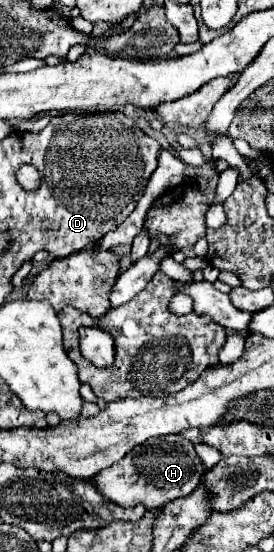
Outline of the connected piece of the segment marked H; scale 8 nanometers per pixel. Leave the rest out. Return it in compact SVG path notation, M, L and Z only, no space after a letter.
M170 434L170 436L152 438L136 446L118 464L104 468L96 476L92 476L90 482L94 482L96 490L102 492L104 498L108 498L118 506L134 508L136 504L142 504L146 510L152 510L180 496L188 496L198 486L200 474L204 470L206 468L202 466L202 462L194 452L194 444L178 434Z

